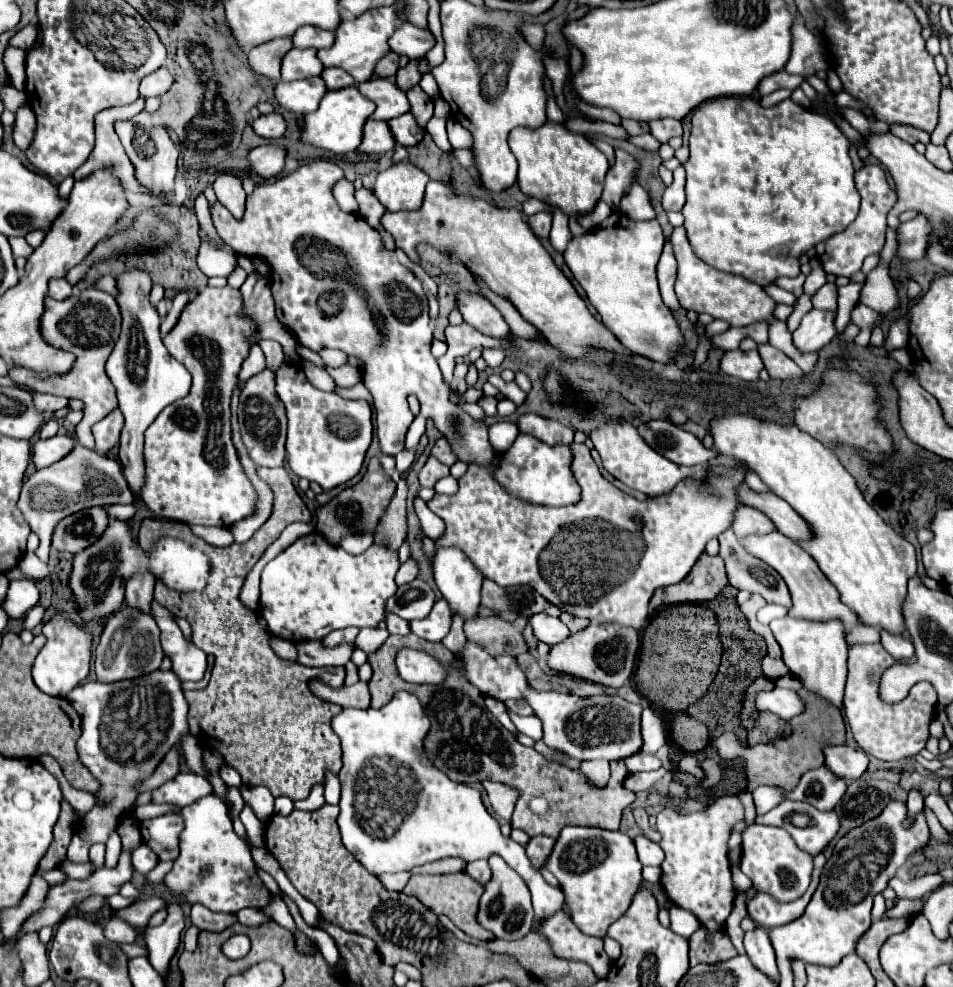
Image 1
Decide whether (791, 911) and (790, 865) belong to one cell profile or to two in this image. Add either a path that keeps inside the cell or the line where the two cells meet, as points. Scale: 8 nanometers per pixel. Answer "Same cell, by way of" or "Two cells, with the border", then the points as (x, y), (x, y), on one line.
Two cells, with the border (757, 892), (771, 895), (780, 903), (795, 901), (808, 890), (814, 869)

